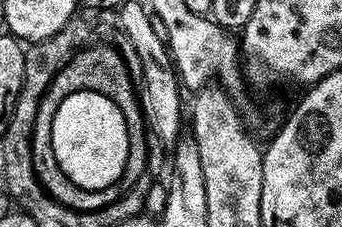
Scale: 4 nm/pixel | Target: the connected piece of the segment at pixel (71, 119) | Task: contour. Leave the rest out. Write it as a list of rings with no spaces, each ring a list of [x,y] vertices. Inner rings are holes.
[[[79,91],[67,96],[51,124],[51,145],[59,166],[79,188],[101,190],[122,181],[127,164],[127,123],[107,95]]]

